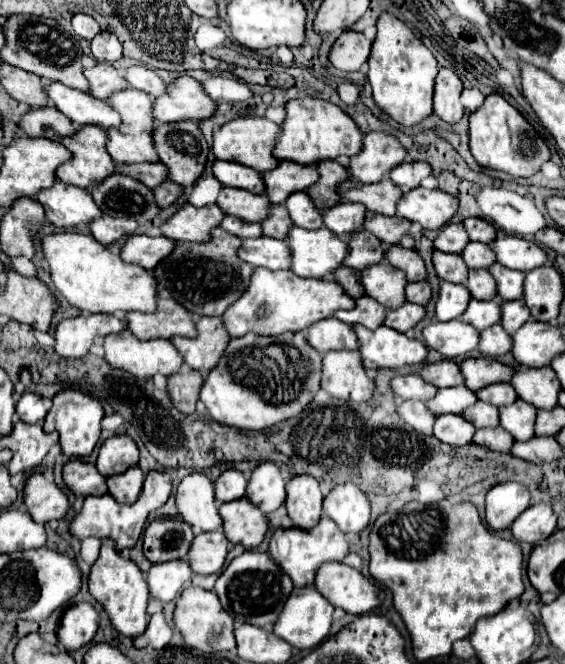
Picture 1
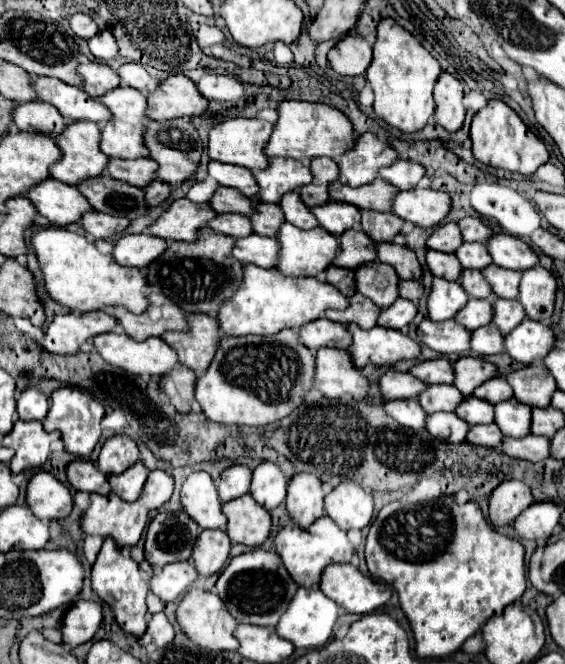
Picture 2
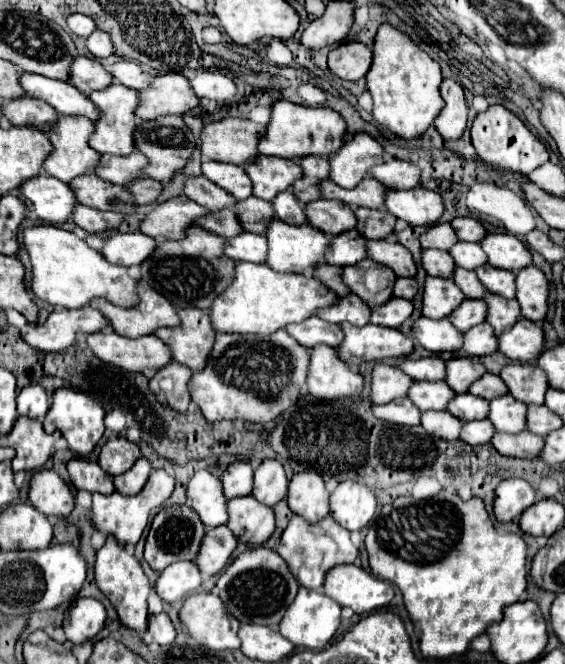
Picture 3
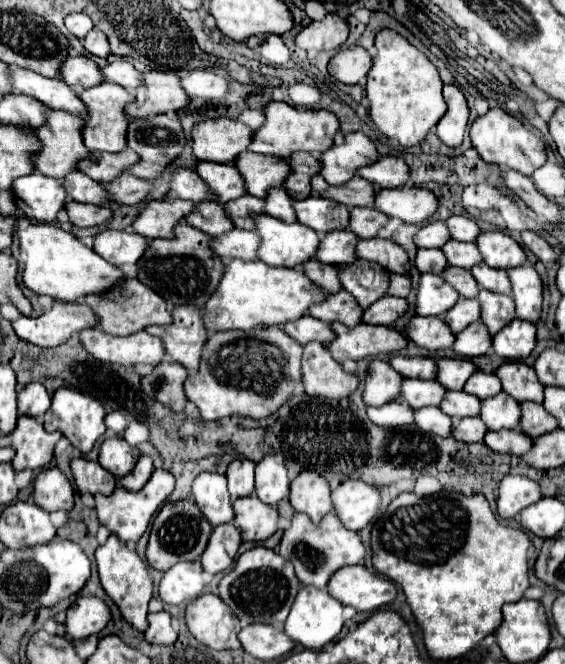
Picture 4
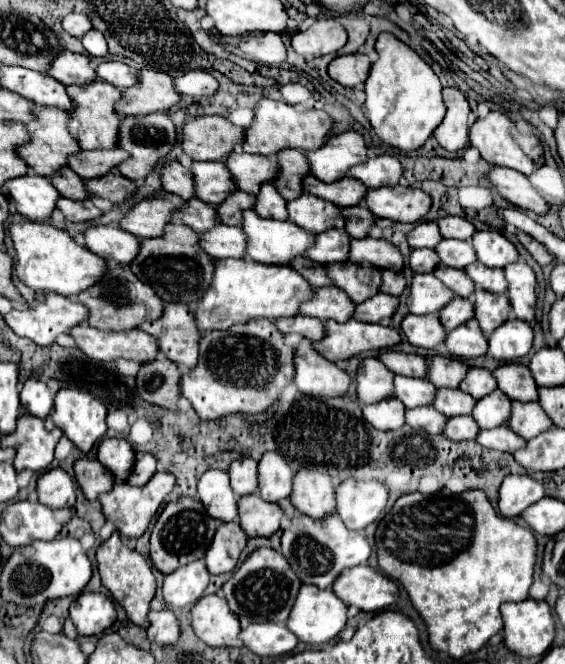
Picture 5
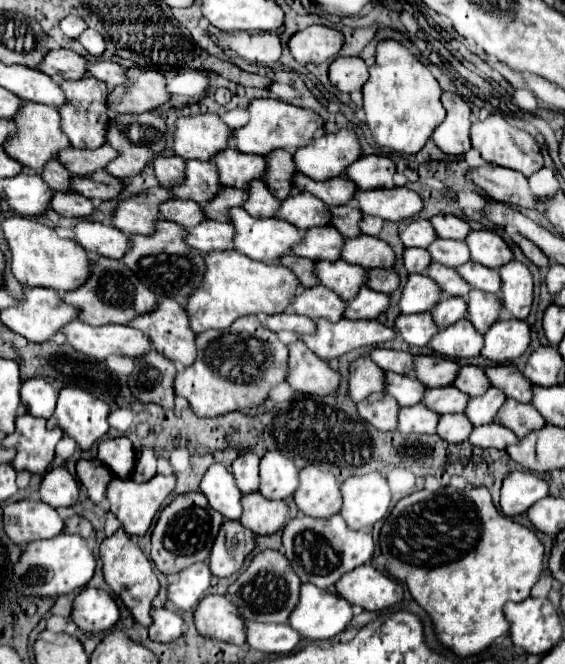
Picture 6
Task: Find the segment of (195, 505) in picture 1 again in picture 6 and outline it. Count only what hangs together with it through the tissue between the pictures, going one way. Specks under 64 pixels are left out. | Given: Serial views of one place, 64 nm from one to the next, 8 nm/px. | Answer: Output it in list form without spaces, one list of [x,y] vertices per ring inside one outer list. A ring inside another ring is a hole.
[[[212,464],[200,482],[200,492],[206,496],[212,510],[220,512],[226,520],[238,520],[240,518],[242,494],[236,488],[232,474],[226,466]]]

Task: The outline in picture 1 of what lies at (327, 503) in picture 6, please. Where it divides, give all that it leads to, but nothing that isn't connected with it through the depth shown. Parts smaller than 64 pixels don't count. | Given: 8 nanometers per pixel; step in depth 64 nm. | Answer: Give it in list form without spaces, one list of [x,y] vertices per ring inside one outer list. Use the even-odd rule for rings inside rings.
[[[308,474],[292,476],[292,480],[286,484],[286,492],[286,510],[294,526],[302,530],[314,528],[322,510],[322,492],[318,480]]]

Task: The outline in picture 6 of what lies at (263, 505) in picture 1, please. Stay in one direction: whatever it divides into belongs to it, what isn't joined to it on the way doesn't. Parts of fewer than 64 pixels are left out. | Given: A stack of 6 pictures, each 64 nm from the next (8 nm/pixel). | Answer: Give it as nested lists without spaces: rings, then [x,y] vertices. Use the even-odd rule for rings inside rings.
[[[266,452],[260,460],[260,494],[270,500],[284,500],[298,486],[298,470],[280,452]]]

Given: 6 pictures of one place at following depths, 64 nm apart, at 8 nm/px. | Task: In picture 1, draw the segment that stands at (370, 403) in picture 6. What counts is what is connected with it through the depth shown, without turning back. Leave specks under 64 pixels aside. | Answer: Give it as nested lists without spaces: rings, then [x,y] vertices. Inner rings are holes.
[[[406,400],[398,408],[400,408],[400,418],[408,422],[416,432],[432,436],[432,426],[436,422],[436,416],[426,408],[424,402]]]

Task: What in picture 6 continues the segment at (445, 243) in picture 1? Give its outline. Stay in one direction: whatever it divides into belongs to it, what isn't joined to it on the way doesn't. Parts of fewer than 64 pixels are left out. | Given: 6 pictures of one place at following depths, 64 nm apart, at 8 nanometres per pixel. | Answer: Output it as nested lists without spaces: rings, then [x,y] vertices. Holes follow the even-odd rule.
[[[414,220],[400,230],[400,238],[406,248],[412,248],[412,246],[428,248],[438,238],[438,234],[430,220]]]

